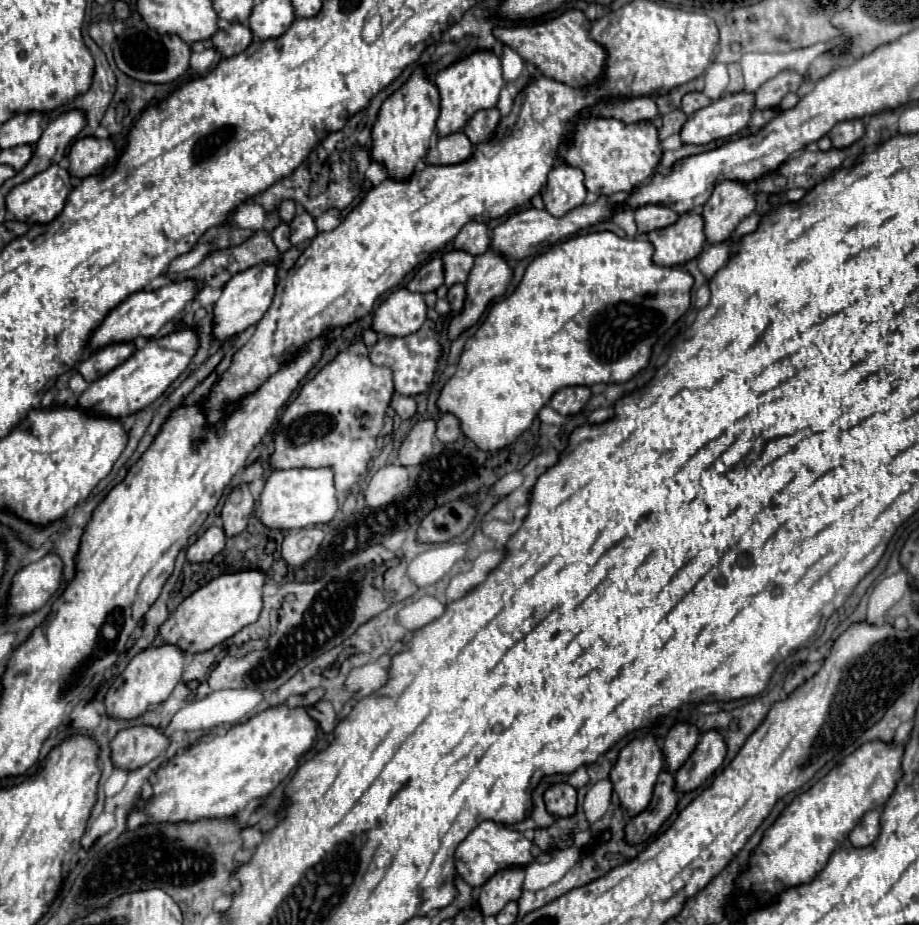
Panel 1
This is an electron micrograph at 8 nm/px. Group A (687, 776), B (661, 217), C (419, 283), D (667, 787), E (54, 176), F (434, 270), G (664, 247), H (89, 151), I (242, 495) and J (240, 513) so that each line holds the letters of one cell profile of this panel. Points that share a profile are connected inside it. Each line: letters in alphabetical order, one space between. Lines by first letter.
A
B
C F
D
E
G
H
I J

